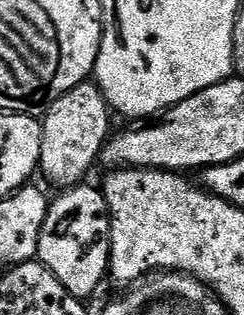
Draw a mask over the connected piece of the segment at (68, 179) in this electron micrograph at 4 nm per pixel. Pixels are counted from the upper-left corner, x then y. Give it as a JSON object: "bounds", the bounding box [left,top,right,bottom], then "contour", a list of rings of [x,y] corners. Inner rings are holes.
{"bounds":[39,81,113,189],"contour":[[[88,81],[69,89],[42,116],[41,157],[39,171],[55,189],[77,187],[84,182],[87,170],[100,162],[103,146],[112,134],[113,112],[107,105],[107,98],[101,93],[99,84]]]}

